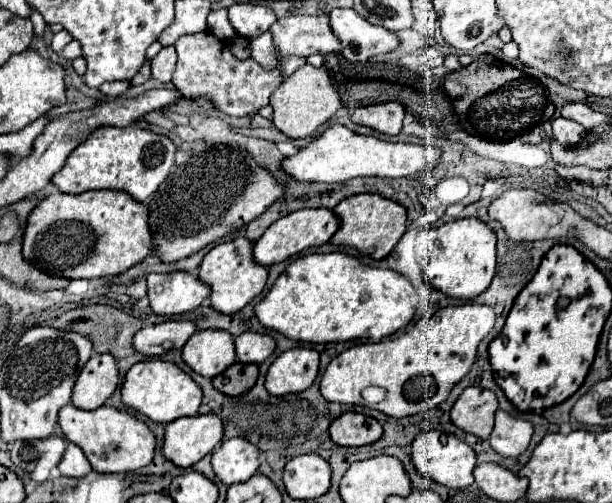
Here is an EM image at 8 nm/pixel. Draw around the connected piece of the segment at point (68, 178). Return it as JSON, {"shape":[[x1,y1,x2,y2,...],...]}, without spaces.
{"shape":[[134,125,124,129,100,127,70,153,66,165,52,177,52,183,62,193,84,193,90,189,122,189,124,193,132,195,134,201,144,201,168,177,174,155,176,147,164,135,156,135]]}

